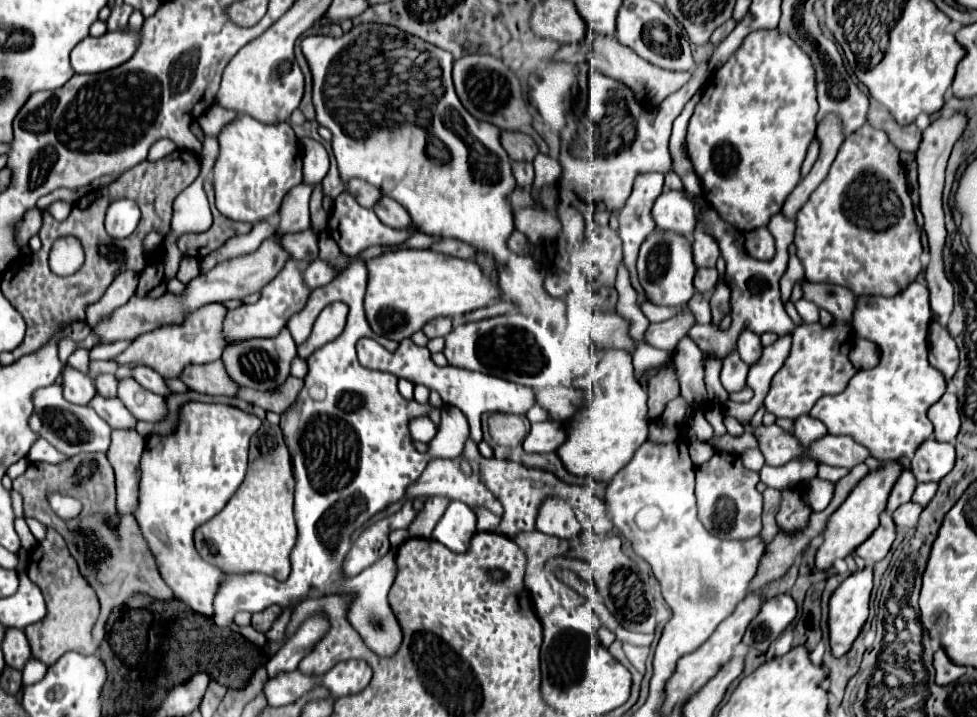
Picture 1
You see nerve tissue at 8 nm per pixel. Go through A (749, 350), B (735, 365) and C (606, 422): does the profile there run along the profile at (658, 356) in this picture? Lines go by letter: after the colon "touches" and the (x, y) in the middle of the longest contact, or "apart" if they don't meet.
A: apart
B: apart
C: touches (634, 373)

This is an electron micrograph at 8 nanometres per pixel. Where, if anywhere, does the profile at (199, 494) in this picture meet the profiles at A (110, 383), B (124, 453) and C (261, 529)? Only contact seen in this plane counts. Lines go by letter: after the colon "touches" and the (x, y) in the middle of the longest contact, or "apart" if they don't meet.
A: apart
B: touches (139, 476)
C: touches (222, 508)

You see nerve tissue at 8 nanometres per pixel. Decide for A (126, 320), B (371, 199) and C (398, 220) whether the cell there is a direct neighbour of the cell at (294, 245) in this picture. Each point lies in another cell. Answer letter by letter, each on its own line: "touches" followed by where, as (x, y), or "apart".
A: touches (284, 248)
B: apart
C: apart

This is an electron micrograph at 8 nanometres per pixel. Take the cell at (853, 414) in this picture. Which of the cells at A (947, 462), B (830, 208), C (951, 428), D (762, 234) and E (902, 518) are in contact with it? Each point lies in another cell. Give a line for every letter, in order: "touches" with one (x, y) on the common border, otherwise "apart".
A: touches (918, 448)
B: touches (885, 295)
C: touches (928, 410)
D: apart
E: apart

